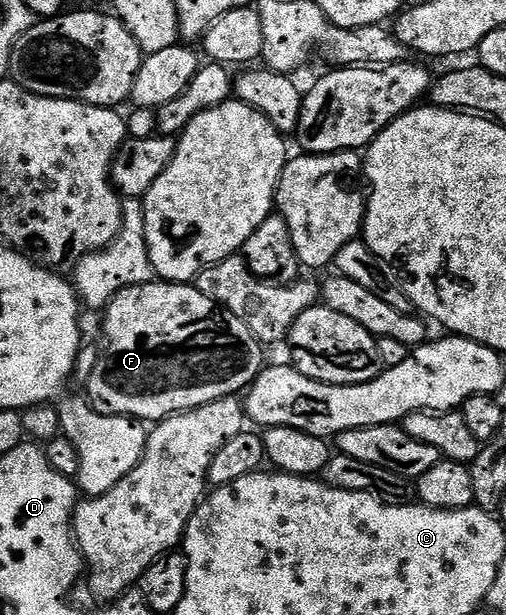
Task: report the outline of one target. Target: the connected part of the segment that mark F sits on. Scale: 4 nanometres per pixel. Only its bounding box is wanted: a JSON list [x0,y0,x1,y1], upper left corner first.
[87,282,267,422]

